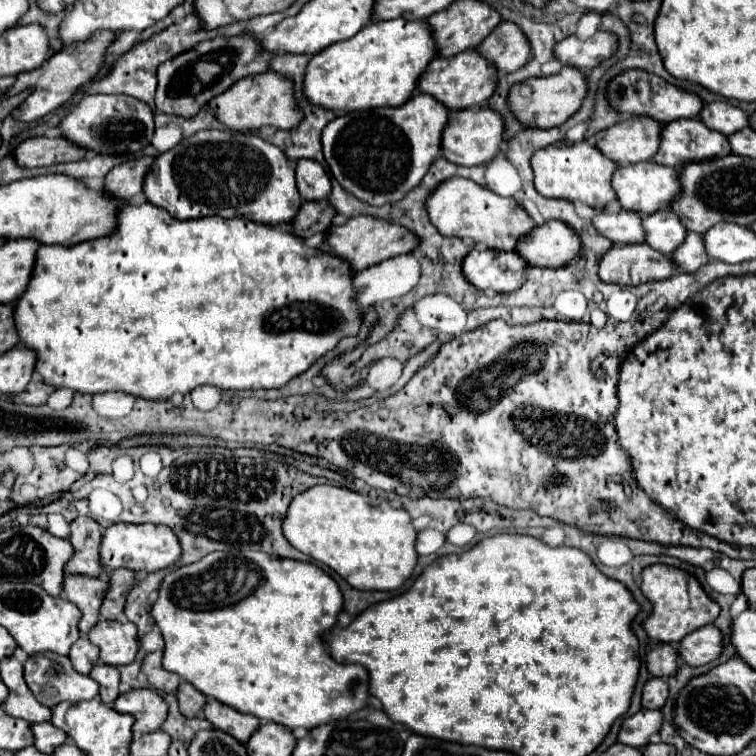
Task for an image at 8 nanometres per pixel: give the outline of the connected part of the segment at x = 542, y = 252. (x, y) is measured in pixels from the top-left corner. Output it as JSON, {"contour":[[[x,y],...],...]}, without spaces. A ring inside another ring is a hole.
{"contour":[[[550,220],[516,242],[516,254],[530,266],[560,268],[580,254],[580,238],[564,222]]]}

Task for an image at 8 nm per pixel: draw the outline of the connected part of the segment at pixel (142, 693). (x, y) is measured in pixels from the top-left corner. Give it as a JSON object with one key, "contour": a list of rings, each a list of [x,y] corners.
{"contour":[[[152,688],[130,690],[128,694],[118,696],[118,700],[114,702],[114,708],[118,712],[132,714],[136,718],[136,722],[132,726],[136,736],[158,730],[168,714],[166,700]]]}

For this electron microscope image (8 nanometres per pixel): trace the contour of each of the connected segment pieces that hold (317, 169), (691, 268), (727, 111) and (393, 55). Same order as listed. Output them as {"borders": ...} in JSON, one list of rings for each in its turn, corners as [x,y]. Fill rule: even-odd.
{"borders":[[[[314,160],[296,162],[296,186],[302,200],[324,200],[330,194],[330,178],[324,168]]],[[[688,232],[684,242],[670,254],[672,262],[676,264],[676,268],[680,268],[682,272],[696,272],[700,266],[708,264],[708,256],[704,254],[704,240],[700,234],[696,232]]],[[[712,102],[706,104],[698,116],[710,130],[716,130],[724,136],[734,134],[748,126],[748,114],[728,102]]],[[[376,20],[364,26],[360,34],[314,54],[306,68],[302,94],[310,104],[332,112],[400,106],[410,98],[416,78],[434,56],[434,42],[426,22]]]]}

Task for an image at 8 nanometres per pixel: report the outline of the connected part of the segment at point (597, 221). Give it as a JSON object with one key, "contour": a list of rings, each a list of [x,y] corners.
{"contour":[[[618,212],[618,214],[596,214],[592,226],[608,238],[612,244],[638,244],[644,242],[644,232],[640,226],[640,214]]]}

